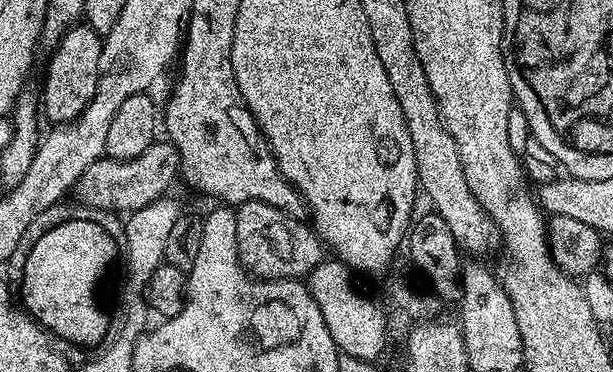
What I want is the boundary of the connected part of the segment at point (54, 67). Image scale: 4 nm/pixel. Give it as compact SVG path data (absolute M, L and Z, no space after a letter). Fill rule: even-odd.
M78 22L67 30L67 34L63 34L57 47L52 49L50 56L53 57L45 72L45 96L43 92L43 116L50 125L69 123L83 111L87 102L91 102L91 98L95 98L102 39L102 33L84 22Z

